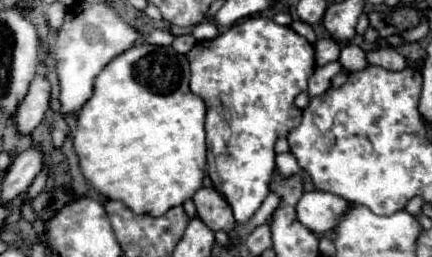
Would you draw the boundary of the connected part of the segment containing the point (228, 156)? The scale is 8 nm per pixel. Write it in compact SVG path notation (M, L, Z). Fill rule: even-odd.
M251 16L247 20L241 20L241 22L233 24L231 30L219 34L213 40L197 42L187 52L187 62L189 62L189 68L191 68L191 84L189 84L189 88L191 88L193 94L201 96L205 100L205 104L207 104L205 132L207 132L207 172L209 172L209 178L211 178L215 190L219 194L223 194L225 200L229 202L229 206L233 208L235 222L237 224L245 224L259 210L261 202L269 194L269 184L271 184L271 178L273 178L273 172L275 172L275 150L273 150L273 146L275 146L277 138L287 138L287 134L291 132L291 128L297 128L301 124L301 110L295 106L295 96L299 96L301 92L307 90L307 80L315 72L315 48L301 34L297 34L293 28L279 26L271 18L265 18L265 16Z

